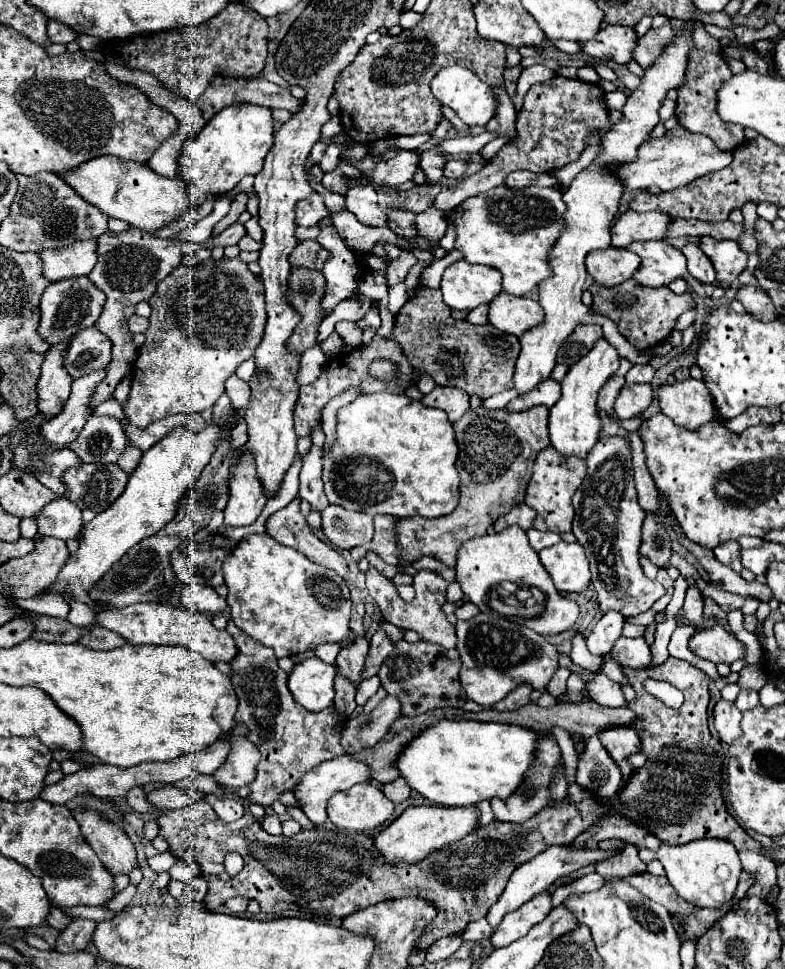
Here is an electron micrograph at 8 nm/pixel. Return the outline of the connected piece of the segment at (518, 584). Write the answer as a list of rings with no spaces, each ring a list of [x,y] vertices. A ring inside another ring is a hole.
[[[506,528],[506,532],[486,534],[462,544],[458,550],[456,580],[464,596],[474,602],[480,612],[492,614],[492,610],[496,610],[542,636],[570,630],[580,618],[578,604],[556,592],[550,574],[546,574],[538,552],[528,544],[528,536],[522,528]]]

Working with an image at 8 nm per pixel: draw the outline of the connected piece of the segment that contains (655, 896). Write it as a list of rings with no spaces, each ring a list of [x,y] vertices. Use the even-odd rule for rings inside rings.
[[[642,872],[642,874],[632,874],[622,878],[626,880],[630,886],[638,888],[646,898],[650,898],[652,902],[662,904],[664,908],[668,908],[670,914],[678,914],[688,918],[690,914],[694,914],[696,910],[700,910],[698,906],[682,900],[674,888],[670,886],[670,882],[666,880],[666,876],[652,876],[650,872]]]

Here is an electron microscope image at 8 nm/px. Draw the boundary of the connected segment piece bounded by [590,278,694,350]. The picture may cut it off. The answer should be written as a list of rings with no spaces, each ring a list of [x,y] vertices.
[[[626,280],[614,288],[604,288],[600,284],[590,286],[594,298],[594,312],[608,316],[618,324],[622,336],[638,350],[650,350],[656,344],[664,342],[676,326],[676,320],[682,312],[694,308],[694,298],[690,292],[674,294],[670,288],[648,288],[636,280]]]

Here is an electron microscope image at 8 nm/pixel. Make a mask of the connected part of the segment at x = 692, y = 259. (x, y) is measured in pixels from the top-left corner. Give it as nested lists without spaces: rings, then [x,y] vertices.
[[[686,244],[682,248],[682,254],[688,258],[688,272],[700,280],[700,282],[714,282],[716,272],[710,264],[710,258],[702,252],[700,244]]]

